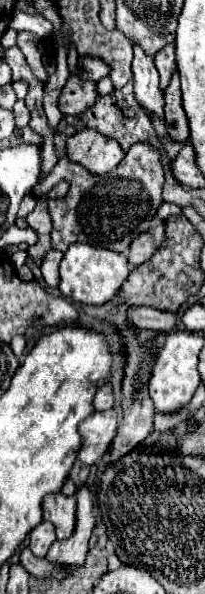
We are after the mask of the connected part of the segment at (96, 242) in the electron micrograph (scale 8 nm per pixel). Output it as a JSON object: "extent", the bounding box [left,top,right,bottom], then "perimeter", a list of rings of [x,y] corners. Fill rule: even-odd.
{"extent":[32,144,164,254],"perimeter":[[[134,144],[124,160],[108,176],[92,176],[82,166],[70,162],[66,156],[56,162],[52,172],[32,188],[32,196],[46,200],[52,218],[52,248],[66,252],[74,242],[84,242],[96,248],[108,248],[126,254],[134,236],[150,230],[158,206],[162,204],[164,172],[160,154],[150,144]],[[62,178],[70,182],[70,190],[62,200],[44,198]]]}

